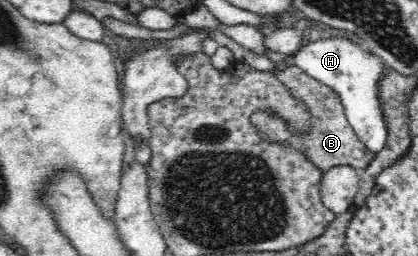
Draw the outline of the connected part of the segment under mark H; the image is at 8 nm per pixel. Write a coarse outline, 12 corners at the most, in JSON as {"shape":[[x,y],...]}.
{"shape":[[356,36],[301,46],[292,64],[339,94],[369,151],[388,125],[389,67]]}

